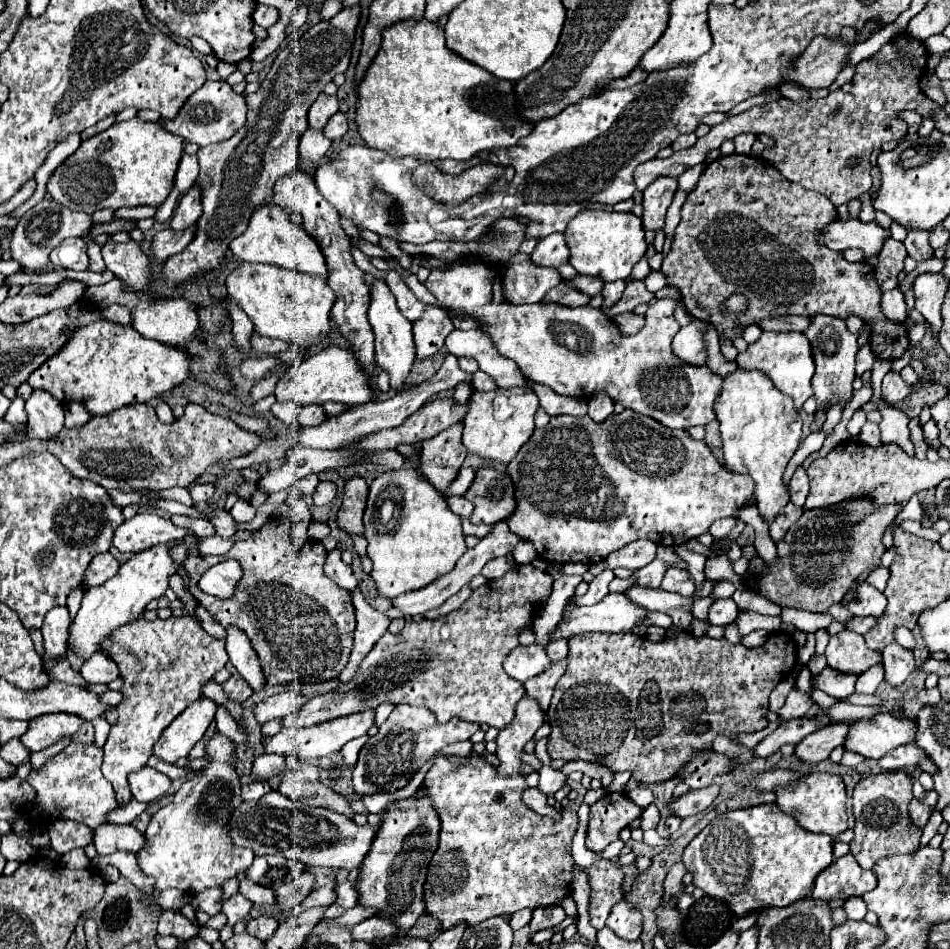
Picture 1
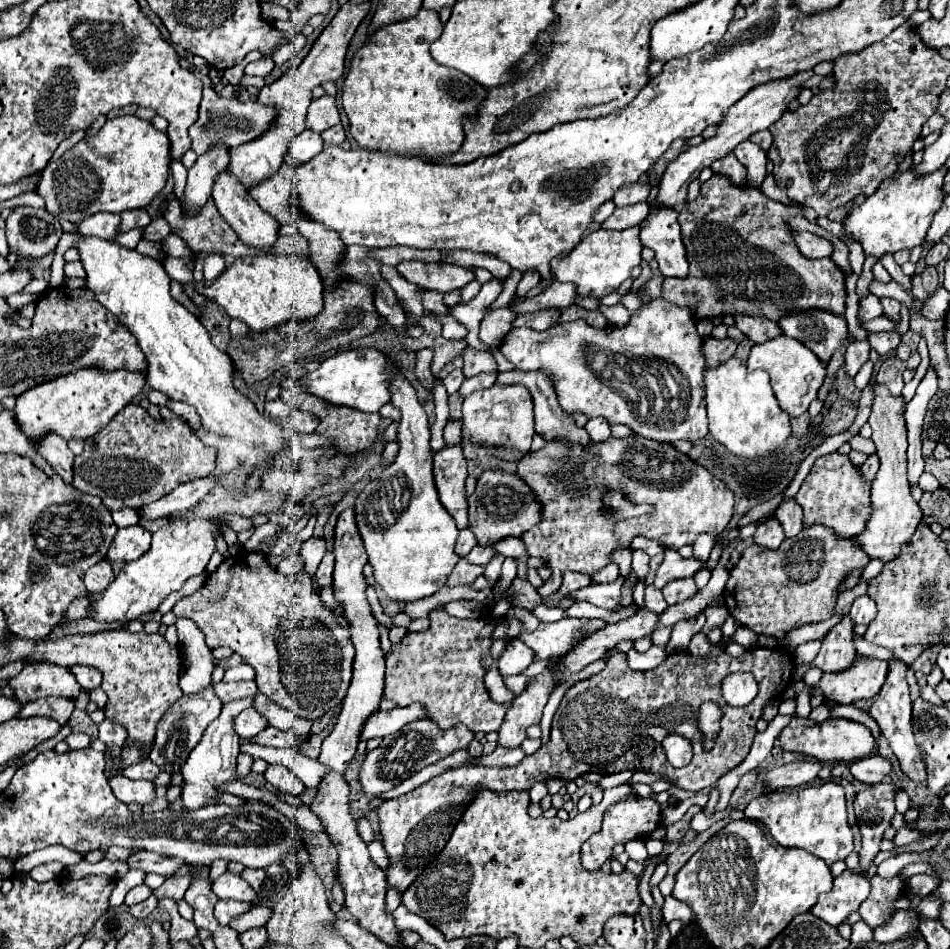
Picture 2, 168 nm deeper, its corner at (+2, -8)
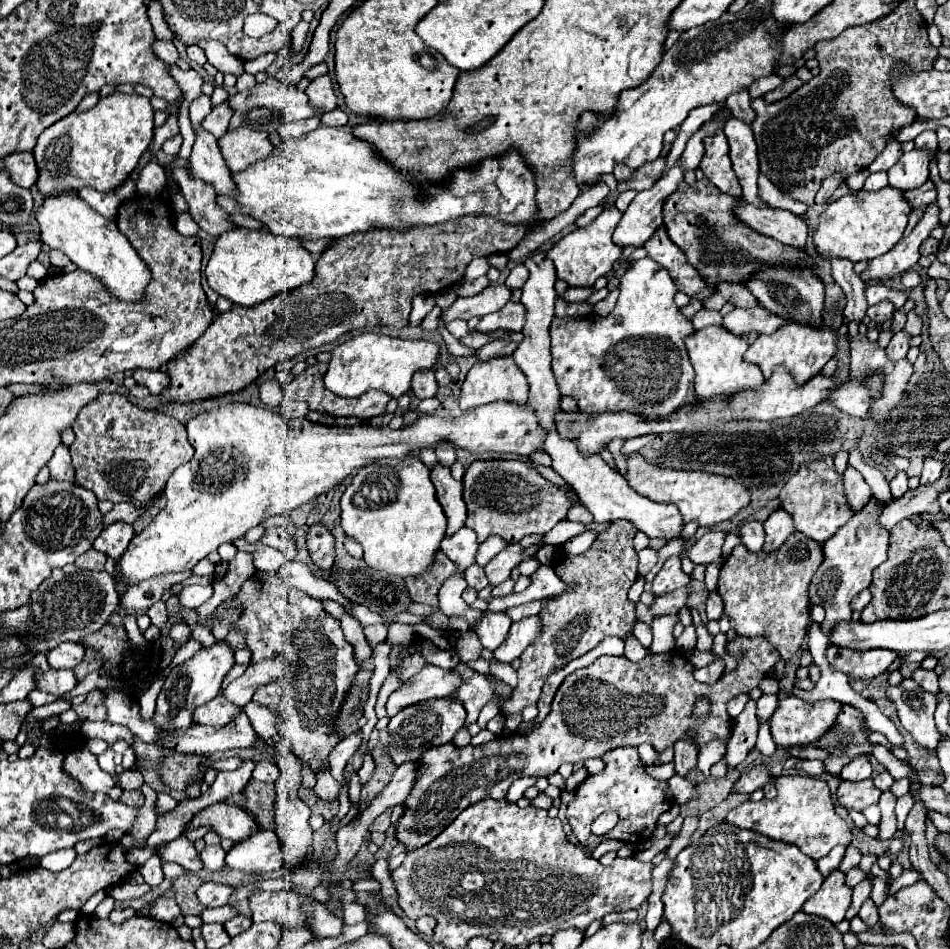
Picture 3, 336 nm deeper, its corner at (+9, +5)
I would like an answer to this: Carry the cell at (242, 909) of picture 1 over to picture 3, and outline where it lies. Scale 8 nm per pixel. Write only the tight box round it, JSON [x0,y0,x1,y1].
[196,882,232,908]

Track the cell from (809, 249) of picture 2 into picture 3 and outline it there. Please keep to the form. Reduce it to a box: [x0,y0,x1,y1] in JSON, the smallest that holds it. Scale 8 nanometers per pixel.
[734,202,808,248]

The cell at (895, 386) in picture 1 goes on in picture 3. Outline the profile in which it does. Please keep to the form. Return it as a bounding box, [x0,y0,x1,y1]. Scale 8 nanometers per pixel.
[888,330,912,358]

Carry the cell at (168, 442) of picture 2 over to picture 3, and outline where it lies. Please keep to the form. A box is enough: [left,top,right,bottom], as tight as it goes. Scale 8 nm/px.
[70,394,194,508]

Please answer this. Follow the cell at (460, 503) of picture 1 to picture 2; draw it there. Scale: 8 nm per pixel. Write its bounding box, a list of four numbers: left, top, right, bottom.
[455,527,477,557]

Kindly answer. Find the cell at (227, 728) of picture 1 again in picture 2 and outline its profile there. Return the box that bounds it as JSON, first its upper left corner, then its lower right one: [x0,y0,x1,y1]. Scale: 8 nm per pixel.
[237,753,254,779]

